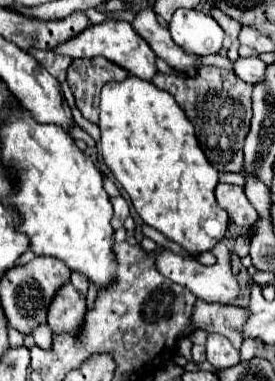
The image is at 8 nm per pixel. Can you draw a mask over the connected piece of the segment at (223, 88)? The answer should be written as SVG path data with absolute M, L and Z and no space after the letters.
M202 65L196 71L196 77L176 77L158 73L152 77L152 83L168 91L176 103L182 107L186 117L192 121L196 139L208 157L208 161L222 173L232 171L240 173L242 169L242 151L238 151L246 139L252 119L252 85L244 83L234 75L234 71L220 69L214 65Z

